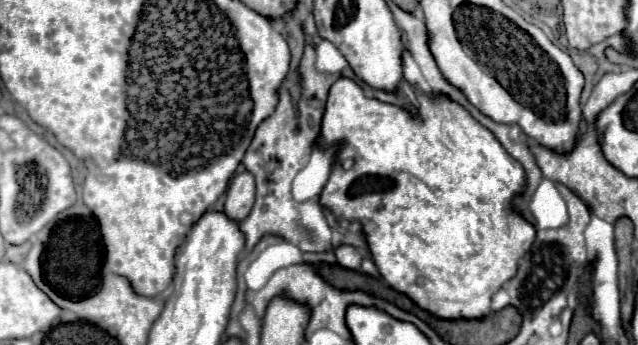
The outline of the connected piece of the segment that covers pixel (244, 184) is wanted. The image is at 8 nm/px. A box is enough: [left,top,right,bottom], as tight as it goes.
[225,170,255,222]

